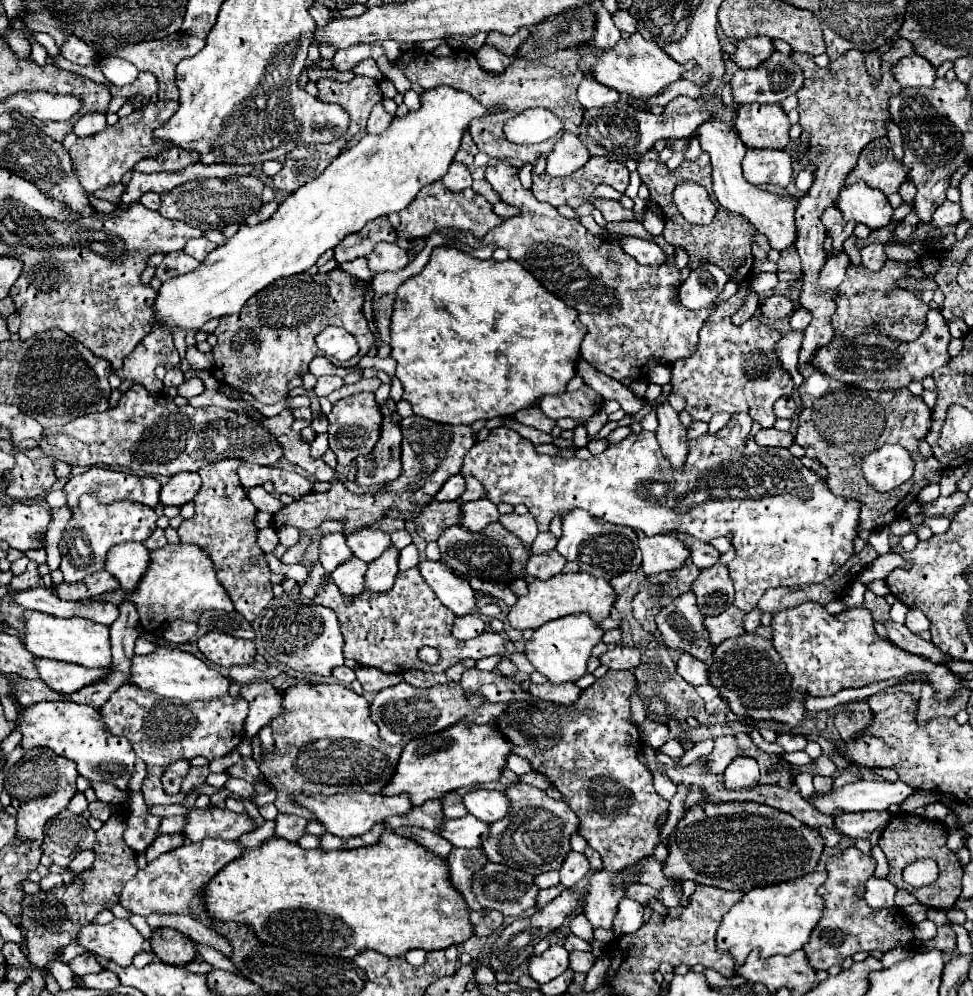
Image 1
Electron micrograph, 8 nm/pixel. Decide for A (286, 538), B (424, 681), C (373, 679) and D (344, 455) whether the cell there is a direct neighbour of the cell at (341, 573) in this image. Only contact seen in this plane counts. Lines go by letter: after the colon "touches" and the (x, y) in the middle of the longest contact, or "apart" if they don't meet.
A: apart
B: apart
C: apart
D: apart

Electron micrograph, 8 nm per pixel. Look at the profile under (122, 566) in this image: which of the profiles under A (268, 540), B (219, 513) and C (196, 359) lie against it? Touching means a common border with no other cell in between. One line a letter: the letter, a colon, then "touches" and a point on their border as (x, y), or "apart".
A: apart
B: apart
C: apart

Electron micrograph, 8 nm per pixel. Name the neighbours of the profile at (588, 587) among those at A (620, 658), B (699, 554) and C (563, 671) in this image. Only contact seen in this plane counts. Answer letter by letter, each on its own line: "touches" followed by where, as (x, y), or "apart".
A: apart
B: apart
C: touches (568, 615)

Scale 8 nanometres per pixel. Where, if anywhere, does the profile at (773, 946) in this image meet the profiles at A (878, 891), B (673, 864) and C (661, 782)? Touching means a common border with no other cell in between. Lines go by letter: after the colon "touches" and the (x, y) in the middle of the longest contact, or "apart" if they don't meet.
A: apart
B: touches (779, 882)
C: apart

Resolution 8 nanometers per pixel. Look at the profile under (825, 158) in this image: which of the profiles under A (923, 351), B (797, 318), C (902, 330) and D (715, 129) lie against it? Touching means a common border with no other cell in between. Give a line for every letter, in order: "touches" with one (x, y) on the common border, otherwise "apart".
A: touches (820, 347)
B: touches (811, 315)
C: touches (835, 312)
D: touches (796, 224)

